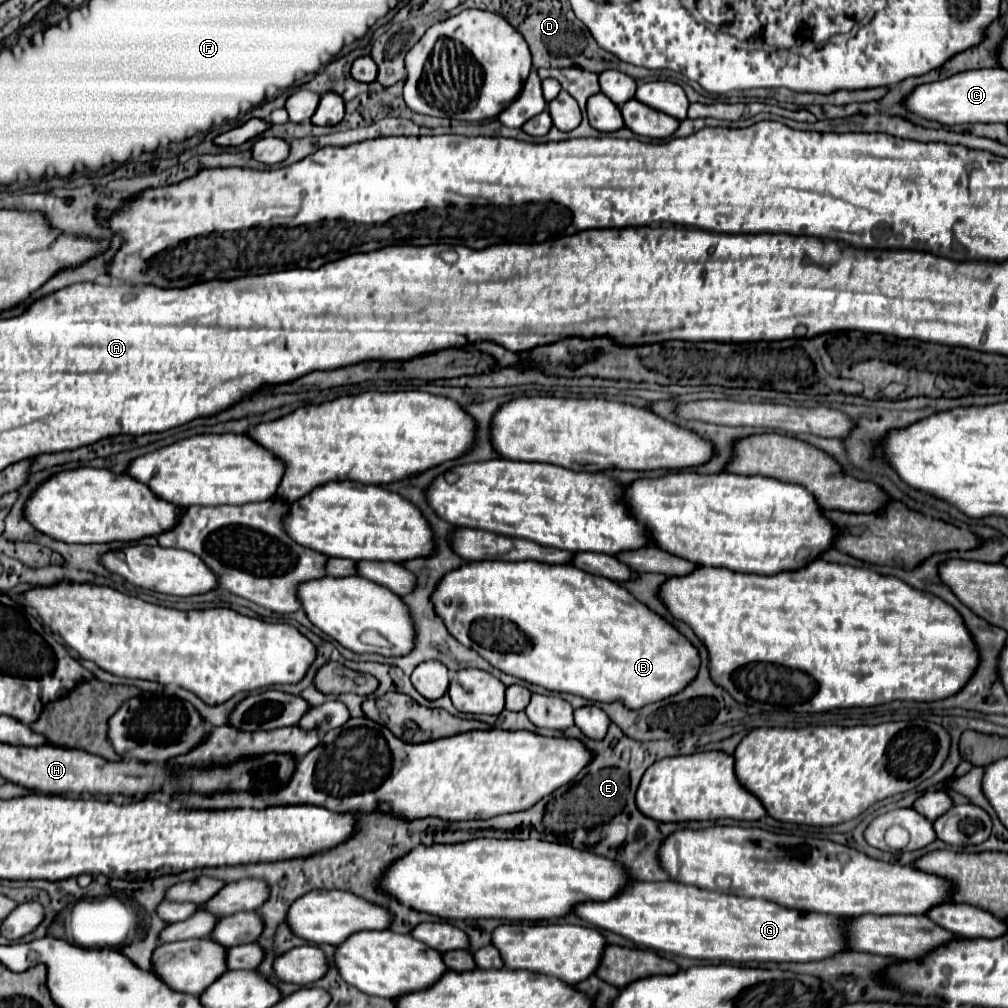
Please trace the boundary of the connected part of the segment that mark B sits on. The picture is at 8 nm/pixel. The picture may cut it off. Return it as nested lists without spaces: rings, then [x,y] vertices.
[[[472,561],[462,565],[460,569],[450,571],[436,587],[434,595],[432,595],[432,603],[438,611],[438,615],[442,615],[442,621],[446,623],[448,631],[466,647],[478,651],[490,665],[494,665],[496,669],[510,673],[522,681],[540,685],[548,691],[558,691],[558,693],[572,693],[572,695],[580,695],[588,701],[596,701],[596,703],[614,703],[620,701],[624,703],[624,707],[628,709],[640,709],[644,705],[656,703],[660,699],[666,699],[670,695],[678,695],[682,689],[686,689],[694,677],[698,675],[700,669],[700,655],[698,649],[676,629],[672,627],[664,617],[660,617],[658,613],[654,613],[652,609],[648,609],[644,603],[640,603],[626,587],[608,581],[606,577],[596,577],[592,573],[586,573],[574,565],[570,567],[546,567],[546,563],[502,563],[502,561]]]

